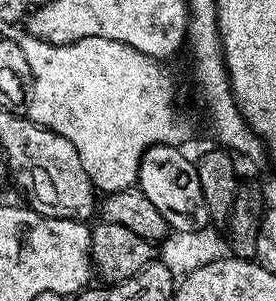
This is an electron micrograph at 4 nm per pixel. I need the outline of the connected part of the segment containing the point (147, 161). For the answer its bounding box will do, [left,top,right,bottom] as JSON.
[137,144,210,232]

